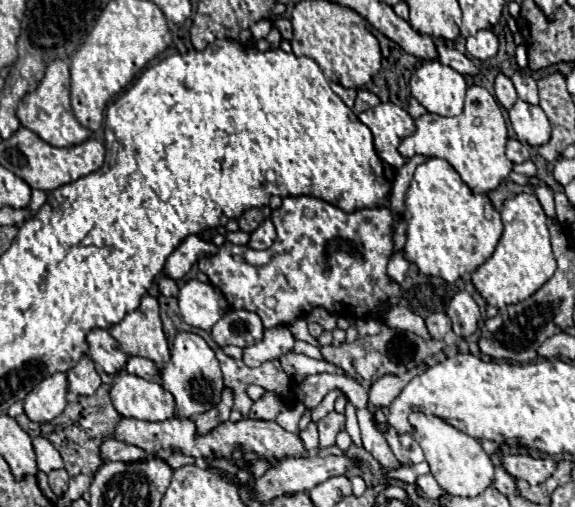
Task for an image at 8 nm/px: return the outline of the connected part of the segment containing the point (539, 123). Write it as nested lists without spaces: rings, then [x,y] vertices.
[[[518,100],[508,112],[508,116],[510,116],[510,124],[520,142],[538,148],[550,140],[552,128],[540,106],[532,106],[528,102]]]

